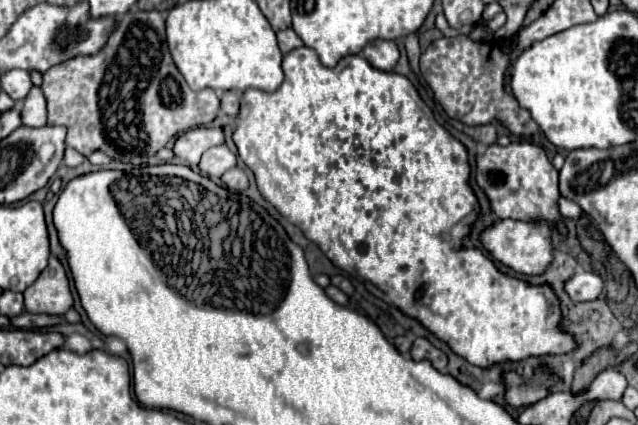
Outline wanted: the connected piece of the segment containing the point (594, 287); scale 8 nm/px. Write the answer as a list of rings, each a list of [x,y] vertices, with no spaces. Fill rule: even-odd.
[[[576,271],[566,283],[564,291],[572,301],[592,301],[602,291],[602,279],[592,271]]]

